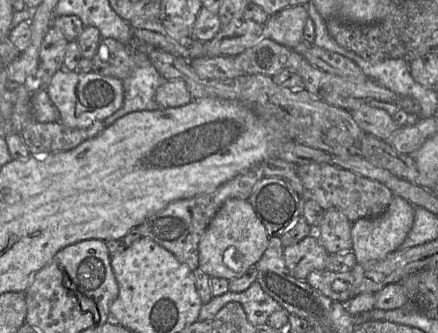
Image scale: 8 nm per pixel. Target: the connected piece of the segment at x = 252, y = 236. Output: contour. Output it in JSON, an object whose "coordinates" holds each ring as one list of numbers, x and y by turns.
{"coordinates":[[229,199,216,212,200,239,199,268,210,277,239,278,258,263,268,244,266,229,248,200]]}

